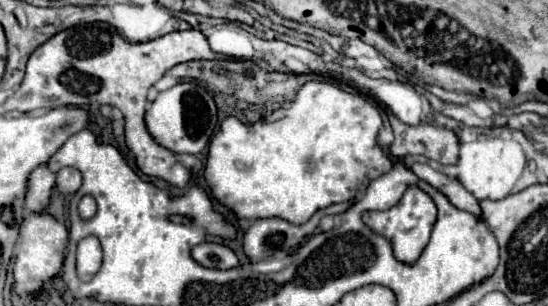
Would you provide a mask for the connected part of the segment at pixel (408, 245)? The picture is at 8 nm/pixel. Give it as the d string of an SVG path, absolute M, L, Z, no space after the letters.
M408 186L408 190L404 192L404 196L400 198L400 202L394 208L390 208L386 212L374 212L370 228L374 232L386 236L392 242L394 256L398 260L410 264L420 256L422 248L428 244L434 220L436 220L436 206L434 206L432 198L418 186Z

